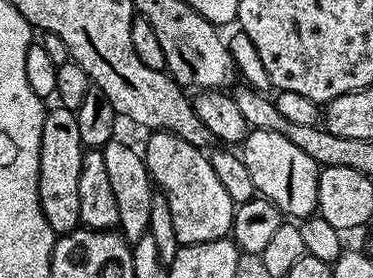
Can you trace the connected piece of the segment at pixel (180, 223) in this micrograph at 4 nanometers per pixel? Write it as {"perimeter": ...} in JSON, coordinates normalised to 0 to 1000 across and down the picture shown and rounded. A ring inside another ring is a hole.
{"perimeter":[[[442,468],[399,478],[394,493],[397,514],[381,525],[386,586],[410,658],[456,734],[456,791],[466,791],[466,849],[477,849],[483,881],[542,878],[614,853],[627,730],[576,629],[560,558],[539,529]]]}

